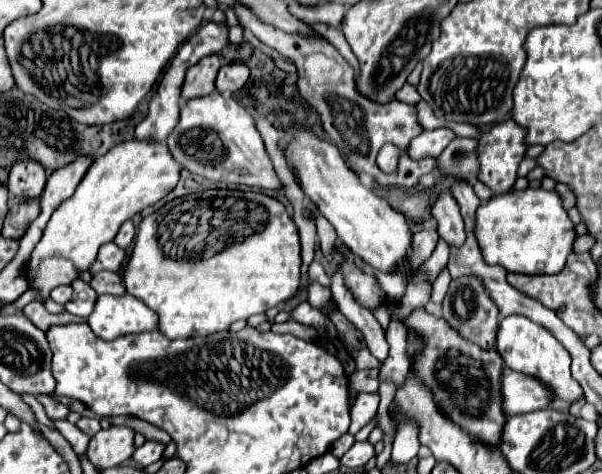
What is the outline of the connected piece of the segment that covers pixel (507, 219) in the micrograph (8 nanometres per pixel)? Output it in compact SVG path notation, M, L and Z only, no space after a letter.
M524 189L494 195L476 209L476 241L488 265L500 265L510 273L552 275L560 271L572 253L574 223L562 207L556 191Z

